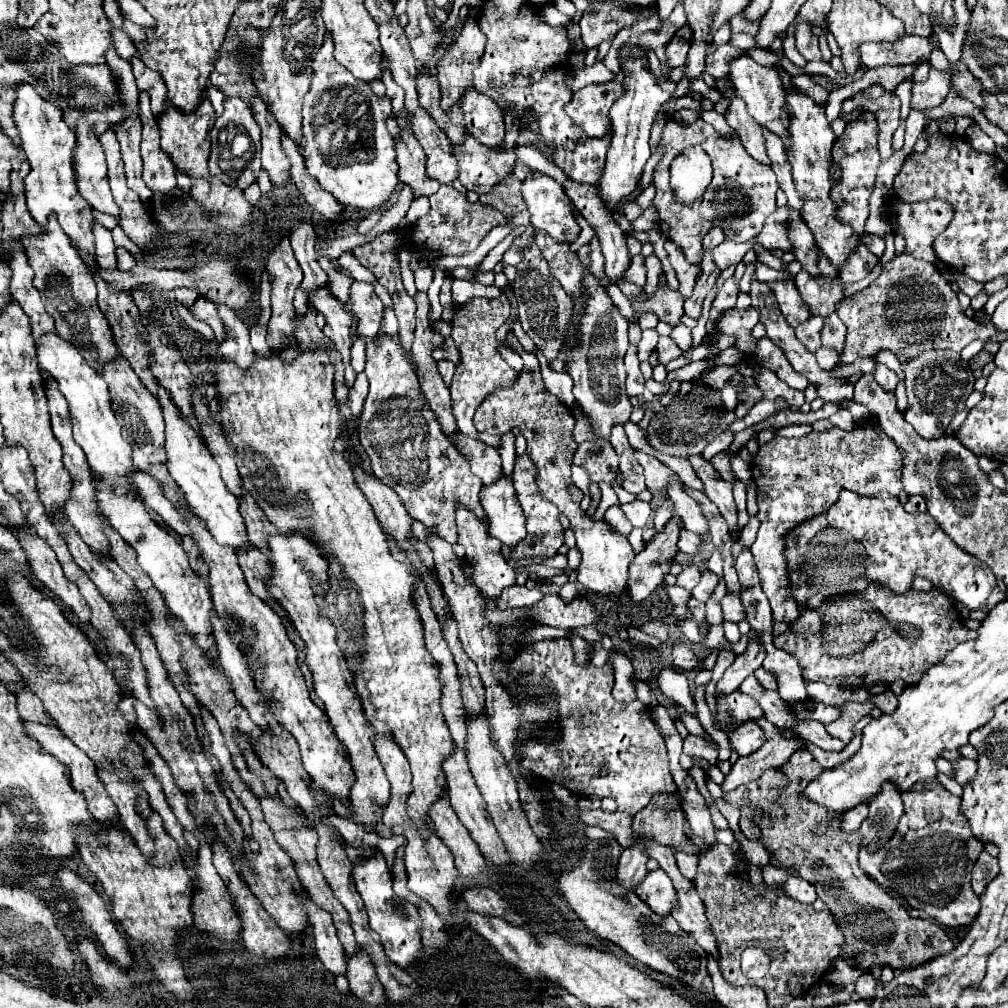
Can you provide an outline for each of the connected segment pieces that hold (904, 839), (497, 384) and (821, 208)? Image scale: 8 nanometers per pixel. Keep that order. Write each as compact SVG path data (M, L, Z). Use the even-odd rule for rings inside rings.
M918 783L914 791L902 795L902 801L904 815L900 817L894 837L874 855L862 849L860 867L884 889L898 893L912 907L922 909L938 923L948 927L970 925L980 911L980 899L970 887L970 871L978 855L984 851L984 843L976 837L944 843L942 819L946 817L946 801L958 799L940 783Z
M505 295L496 299L486 297L472 297L466 305L456 309L456 315L452 319L452 339L456 343L456 349L460 351L460 363L456 363L456 373L450 383L452 393L452 413L456 417L458 429L478 439L478 431L472 423L472 415L476 407L490 395L494 389L510 387L516 383L518 371L514 371L498 353L498 341L494 337L496 329L506 321L510 315L510 302Z
M788 93L786 95L786 105L784 111L790 115L790 125L788 125L788 135L786 141L790 147L786 149L788 161L792 165L792 177L796 191L802 197L802 217L808 223L808 227L814 233L816 245L832 259L832 263L838 267L842 259L854 249L854 231L850 227L840 225L834 219L834 203L830 201L830 147L834 145L836 135L830 129L830 123L824 115L824 109L816 105L808 95L796 95Z

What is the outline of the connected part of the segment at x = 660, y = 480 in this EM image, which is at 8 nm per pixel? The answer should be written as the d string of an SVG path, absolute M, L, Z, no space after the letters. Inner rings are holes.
M634 449L634 457L638 459L638 463L644 467L644 475L646 475L646 487L650 491L666 491L668 487L668 475L670 475L670 469L664 467L656 457L640 451L640 449Z

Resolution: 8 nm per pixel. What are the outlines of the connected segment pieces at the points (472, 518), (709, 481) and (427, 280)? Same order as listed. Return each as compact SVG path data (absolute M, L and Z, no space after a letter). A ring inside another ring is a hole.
M456 509L456 525L458 525L458 543L466 549L466 557L476 561L476 573L472 577L472 583L488 597L494 597L502 587L506 585L514 585L516 581L516 573L512 569L512 565L508 565L502 555L500 555L500 541L496 537L490 535L488 531L488 517L484 517L482 521L470 511L470 509Z
M692 455L692 457L688 457L688 461L694 467L700 481L704 483L706 497L720 509L728 527L734 531L738 509L736 509L736 503L732 499L732 485L726 479L722 479L720 473L714 469L714 465L710 461L704 461L702 455Z
M424 267L424 269L416 271L414 277L416 277L416 287L418 287L418 291L428 291L428 287L430 287L430 283L432 283L432 269L430 269L430 267Z

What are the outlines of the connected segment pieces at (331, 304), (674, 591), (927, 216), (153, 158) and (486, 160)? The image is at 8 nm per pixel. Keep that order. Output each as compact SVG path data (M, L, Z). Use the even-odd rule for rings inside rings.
M326 285L312 289L310 299L312 299L316 311L320 315L324 315L324 319L326 319L326 325L322 331L334 343L334 347L340 351L342 363L346 367L346 385L352 387L354 379L356 379L356 371L350 365L350 345L352 345L350 323L352 323L352 315L344 309L342 301L338 301L334 295L330 295Z
M666 585L666 591L668 591L668 599L670 599L670 603L674 603L674 605L688 605L688 601L690 601L690 593L686 591L686 589L680 589L678 585Z
M946 201L896 203L888 219L894 231L904 237L906 253L924 261L938 261L932 249L932 239L940 235L952 219L952 207Z
M146 91L138 93L138 105L140 105L140 121L142 121L142 159L144 159L144 171L142 179L152 191L160 193L170 193L176 187L176 177L174 177L174 163L170 155L166 155L160 149L158 143L158 125L154 119L154 113L150 111L150 101Z
M466 135L462 143L450 143L454 157L462 163L458 167L458 181L478 195L490 191L490 187L502 181L516 161L514 151L494 153L494 149L478 143L472 135Z

